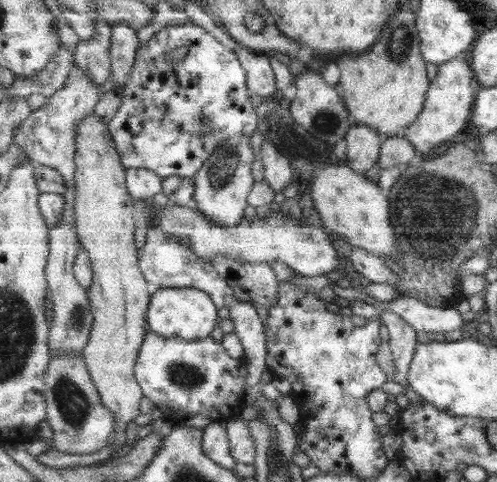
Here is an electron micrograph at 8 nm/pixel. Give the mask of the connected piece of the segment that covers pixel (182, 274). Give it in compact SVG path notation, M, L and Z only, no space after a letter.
M149 229L138 257L139 268L153 289L199 288L211 296L217 308L231 307L239 302L234 296L234 289L219 275L214 264L199 257L191 247L181 244L175 235L159 229Z

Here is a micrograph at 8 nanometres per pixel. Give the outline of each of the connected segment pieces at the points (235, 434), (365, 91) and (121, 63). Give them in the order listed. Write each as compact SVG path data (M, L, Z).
M231 418L226 422L231 455L237 462L255 466L256 448L249 425L244 420Z
M399 12L385 27L379 44L359 55L339 59L339 87L355 124L377 129L383 138L405 137L407 127L423 112L430 91L432 80L429 80L427 61L423 57L416 18L416 12Z
M125 21L113 24L113 42L111 42L111 63L113 63L113 90L121 90L133 71L139 48L137 29L127 25Z

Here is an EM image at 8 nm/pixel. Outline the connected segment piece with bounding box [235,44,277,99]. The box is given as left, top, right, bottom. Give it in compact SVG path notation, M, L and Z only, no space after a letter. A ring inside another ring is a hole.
M238 44L235 48L238 59L247 71L247 84L250 92L273 98L277 93L277 78L266 55L258 55L247 47Z

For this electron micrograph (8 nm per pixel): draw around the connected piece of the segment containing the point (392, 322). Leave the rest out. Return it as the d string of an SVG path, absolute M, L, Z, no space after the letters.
M382 311L381 320L388 329L388 343L395 357L395 365L397 365L397 372L391 378L393 381L407 386L410 390L408 380L410 364L415 356L417 346L420 344L417 340L417 329L395 312Z

